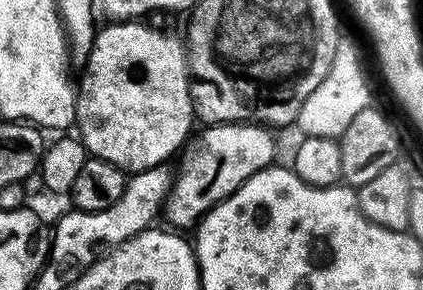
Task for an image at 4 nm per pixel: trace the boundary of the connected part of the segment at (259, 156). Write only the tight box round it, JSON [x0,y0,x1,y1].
[163,123,277,231]

